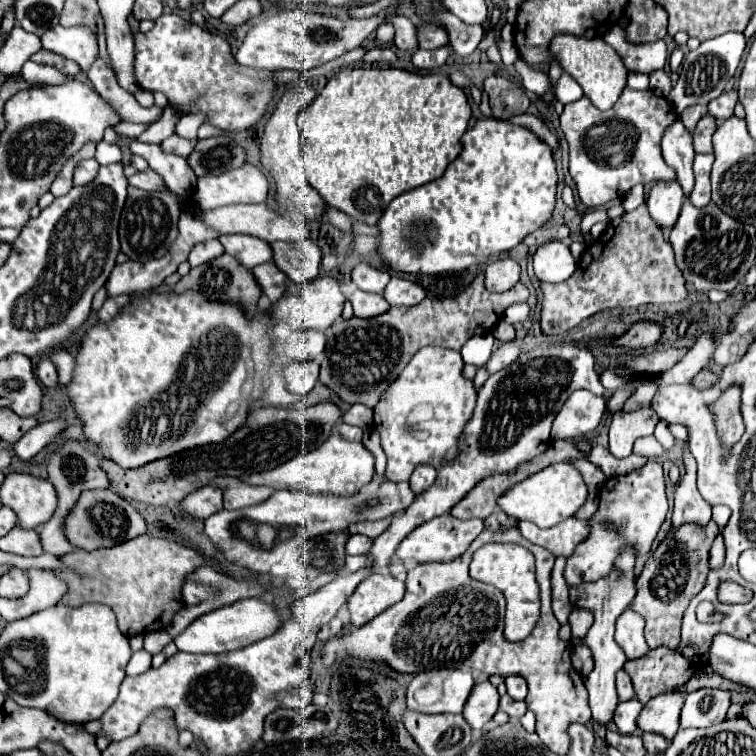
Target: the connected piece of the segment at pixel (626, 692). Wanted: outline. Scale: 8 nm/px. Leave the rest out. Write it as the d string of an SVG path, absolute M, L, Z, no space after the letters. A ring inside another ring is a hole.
M622 669L616 673L616 691L620 701L628 701L634 697L634 689L632 689L632 681L628 677L628 673Z

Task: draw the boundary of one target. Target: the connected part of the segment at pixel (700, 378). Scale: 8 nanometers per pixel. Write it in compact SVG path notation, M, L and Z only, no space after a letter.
M702 369L702 371L690 381L690 385L696 387L696 389L700 389L700 391L704 391L706 387L712 387L716 381L718 381L718 375L716 375L714 371L710 371L710 369Z

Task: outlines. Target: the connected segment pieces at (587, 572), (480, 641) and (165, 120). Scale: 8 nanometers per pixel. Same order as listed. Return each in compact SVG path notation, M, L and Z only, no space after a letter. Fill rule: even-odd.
M648 461L640 471L606 479L600 489L600 505L588 519L590 533L568 557L564 569L566 583L570 587L578 587L582 583L592 583L612 575L616 569L616 557L626 547L632 547L636 557L646 555L660 531L660 525L666 519L666 513L666 483L662 465L658 461ZM608 525L614 525L614 529L608 529Z
M484 529L474 543L458 559L450 563L424 563L408 571L406 577L406 595L400 603L392 605L366 625L352 629L346 637L334 637L322 647L322 657L326 665L332 665L336 659L352 655L372 661L386 661L394 671L400 673L420 673L428 669L460 669L470 667L486 675L522 675L528 681L526 705L536 713L536 733L550 751L566 753L570 737L566 735L568 723L586 723L590 715L588 695L584 679L572 669L570 653L572 643L558 637L560 623L552 613L552 567L554 555L546 549L530 543L522 537L520 529L506 531L488 531ZM484 543L522 543L536 557L536 579L540 583L540 601L542 615L536 629L524 641L506 641L504 639L504 613L506 601L504 595L486 583L478 583L470 577L468 565L472 553Z
M168 105L168 107L164 109L162 119L156 121L156 123L152 123L152 125L138 137L138 141L160 145L164 139L168 139L170 135L176 133L176 123L178 123L180 117L182 117L180 109L172 109L172 105Z

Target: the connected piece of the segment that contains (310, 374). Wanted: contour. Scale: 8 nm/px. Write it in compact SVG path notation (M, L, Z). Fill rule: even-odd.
M306 361L306 363L292 363L292 365L286 365L280 375L282 379L286 381L286 387L292 395L296 397L306 397L316 381L318 381L318 361Z

